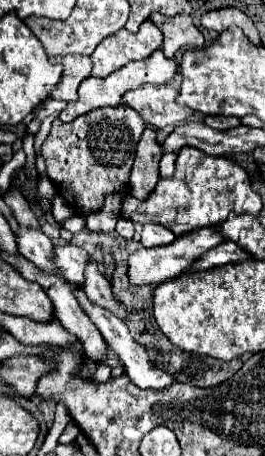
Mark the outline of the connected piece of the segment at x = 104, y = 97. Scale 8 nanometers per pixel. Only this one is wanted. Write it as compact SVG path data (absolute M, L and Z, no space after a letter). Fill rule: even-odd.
M159 49L157 53L149 55L145 61L133 61L133 63L125 65L125 69L115 71L115 73L111 73L111 75L105 77L105 79L87 77L87 79L79 85L79 101L77 101L77 103L69 103L69 105L61 111L59 119L65 121L65 123L69 123L69 121L73 121L75 117L79 117L79 115L83 115L83 113L89 113L89 111L93 111L93 109L99 109L99 107L117 107L119 101L121 101L121 97L123 97L123 93L127 93L127 91L131 91L131 89L137 89L137 87L141 87L141 85L145 85L145 83L155 83L155 85L167 83L167 81L171 81L171 77L173 77L175 73L177 73L177 63L175 63L175 59L167 59L167 57L161 53L161 49Z

